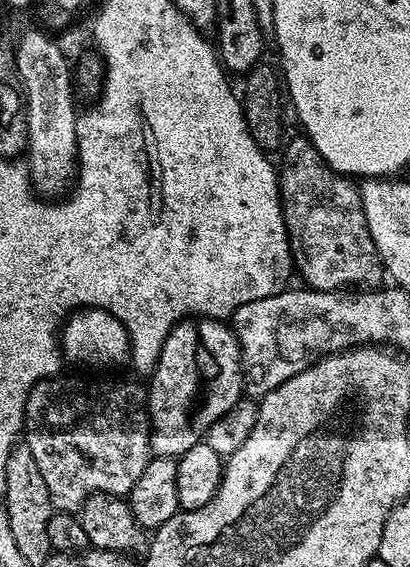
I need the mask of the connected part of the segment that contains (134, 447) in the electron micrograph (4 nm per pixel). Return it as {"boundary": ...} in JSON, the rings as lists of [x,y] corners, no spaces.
{"boundary":[[[54,376],[52,378],[45,378],[43,381],[34,384],[29,393],[29,399],[25,401],[25,425],[23,427],[24,441],[31,448],[31,456],[35,456],[35,464],[39,468],[39,476],[43,476],[43,484],[47,484],[47,492],[53,501],[54,511],[80,511],[83,503],[86,502],[92,494],[129,495],[151,459],[151,451],[149,448],[149,411],[147,409],[147,398],[143,393],[142,387],[140,390],[133,382],[121,382],[118,386],[112,386],[109,382],[88,382],[85,378],[61,377],[62,376]]]}

